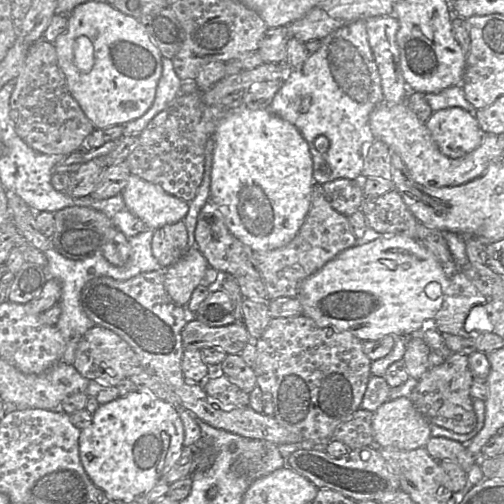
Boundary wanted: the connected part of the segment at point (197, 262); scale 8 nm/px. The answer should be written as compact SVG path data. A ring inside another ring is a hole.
M197 247L188 248L165 270L164 286L170 298L186 307L193 290L203 281L208 267L205 256Z

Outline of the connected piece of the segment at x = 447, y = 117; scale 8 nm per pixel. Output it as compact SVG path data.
M460 107L434 111L425 125L438 149L452 159L474 151L486 135L474 114Z

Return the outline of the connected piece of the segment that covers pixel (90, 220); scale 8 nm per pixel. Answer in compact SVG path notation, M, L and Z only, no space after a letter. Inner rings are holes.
M69 206L54 213L53 248L63 256L82 260L102 254L104 244L114 233L115 226L102 212L84 206Z

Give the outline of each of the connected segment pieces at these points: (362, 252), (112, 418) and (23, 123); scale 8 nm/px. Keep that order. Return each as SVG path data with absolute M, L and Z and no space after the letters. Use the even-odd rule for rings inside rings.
M370 234L306 278L300 285L297 297L302 306L302 315L314 320L319 327L347 331L361 341L368 341L386 335L409 337L427 327L442 307L449 285L450 275L415 238Z
M130 392L99 405L90 424L81 430L79 455L85 472L105 497L117 503L146 495L170 470L184 448L184 426L177 409L149 392Z
M46 39L31 45L15 79L10 97L11 118L17 135L33 150L47 155L69 155L81 150L85 138L95 129L70 94L58 65L56 48Z

